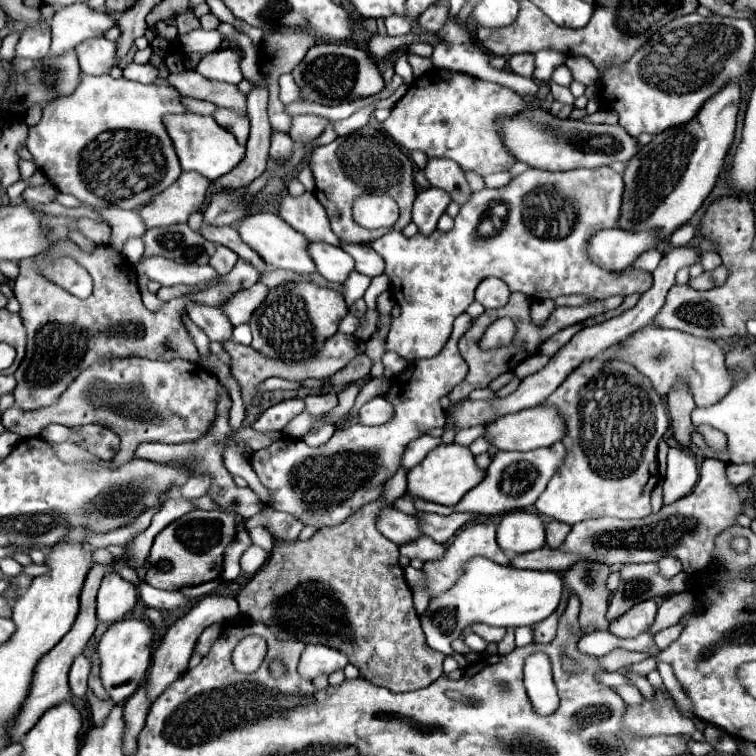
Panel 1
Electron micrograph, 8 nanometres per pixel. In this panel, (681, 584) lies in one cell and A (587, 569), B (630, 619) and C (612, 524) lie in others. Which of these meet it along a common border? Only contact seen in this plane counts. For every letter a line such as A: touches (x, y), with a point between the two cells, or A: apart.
A: touches (606, 610)
B: touches (632, 607)
C: touches (640, 562)

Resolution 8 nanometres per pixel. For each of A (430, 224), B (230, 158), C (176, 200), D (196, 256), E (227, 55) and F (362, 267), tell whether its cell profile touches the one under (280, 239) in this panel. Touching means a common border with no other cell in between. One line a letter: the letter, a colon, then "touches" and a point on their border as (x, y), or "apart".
A: apart
B: apart
C: apart
D: apart
E: apart
F: apart

